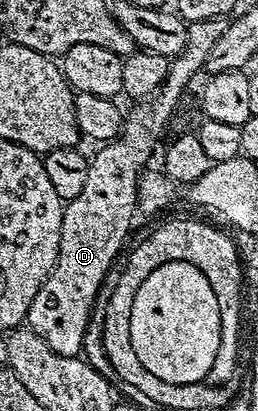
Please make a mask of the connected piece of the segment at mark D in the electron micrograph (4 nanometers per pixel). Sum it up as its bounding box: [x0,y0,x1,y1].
[27,18,229,358]

